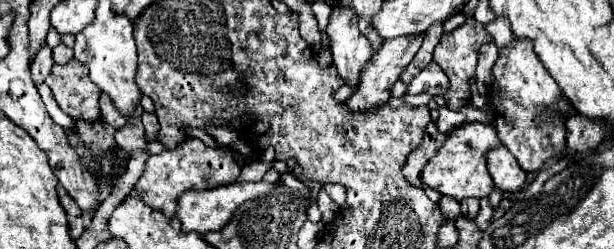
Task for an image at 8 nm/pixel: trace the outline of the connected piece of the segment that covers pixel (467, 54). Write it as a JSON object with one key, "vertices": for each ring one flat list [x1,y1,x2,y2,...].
{"vertices":[[469,18,465,20,467,24,459,26,457,30,449,32,449,34,443,34,439,44,435,46,435,54,433,54,433,60,441,66,441,70,447,74,451,86,447,90,447,94,444,94,446,106,451,110,459,110,465,106,465,98,471,94,469,90,469,78,475,76,475,68,477,68,477,56,479,56,479,46,483,42,489,42,491,36,485,32,483,24,479,24,477,20]]}

